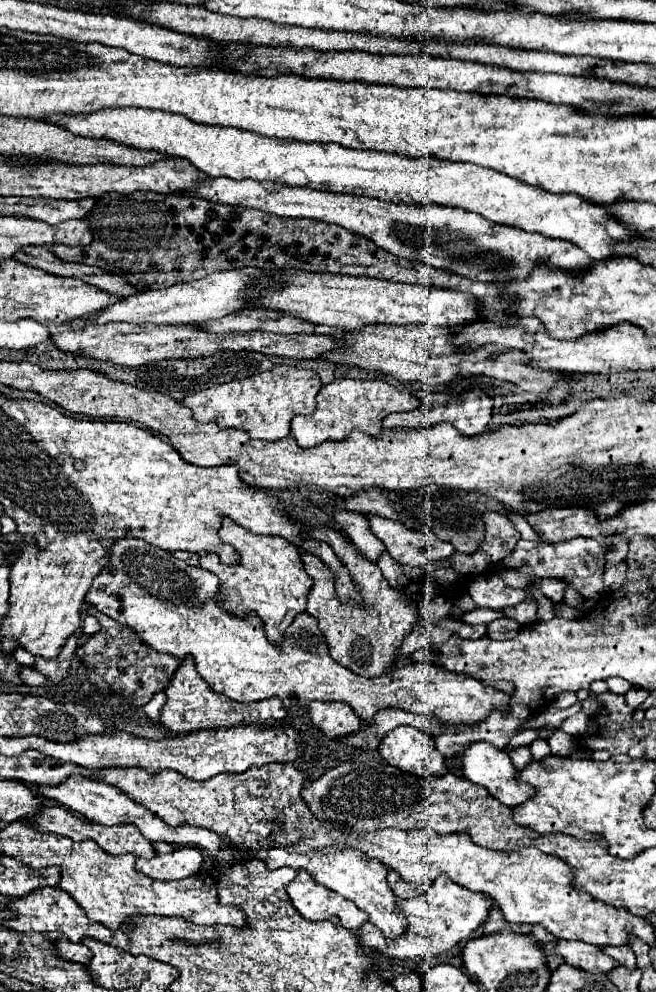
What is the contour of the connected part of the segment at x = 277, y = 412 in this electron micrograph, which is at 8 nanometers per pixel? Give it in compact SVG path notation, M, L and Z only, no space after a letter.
M275 366L257 376L233 380L221 386L211 386L193 396L187 396L183 404L191 408L199 422L217 422L221 428L235 428L249 432L251 438L277 440L289 436L289 422L297 414L313 414L315 396L321 390L321 380L315 370L297 366Z

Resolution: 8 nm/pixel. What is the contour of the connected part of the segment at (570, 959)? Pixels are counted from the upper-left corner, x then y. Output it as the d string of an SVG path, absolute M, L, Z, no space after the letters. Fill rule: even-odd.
M557 940L555 952L559 956L563 956L563 960L575 968L583 968L583 970L591 970L595 974L599 972L609 972L611 968L619 966L617 962L613 962L613 958L609 958L601 948L597 946L589 946L587 942L565 942L565 940Z

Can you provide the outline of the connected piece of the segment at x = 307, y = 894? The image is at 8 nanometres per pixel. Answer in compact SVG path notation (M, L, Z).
M305 870L297 872L297 878L287 884L287 894L299 914L307 920L325 920L329 916L339 916L341 924L349 930L357 930L367 914L353 902L347 902L333 890L317 884Z

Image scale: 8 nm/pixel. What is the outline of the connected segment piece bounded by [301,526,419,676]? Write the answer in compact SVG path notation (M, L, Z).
M317 526L303 530L303 538L327 542L337 554L337 558L349 570L353 584L359 592L359 602L349 600L347 604L343 604L341 598L335 594L335 574L329 570L329 566L325 566L317 556L301 552L305 572L313 578L313 586L307 596L307 612L317 618L319 628L327 638L331 656L339 664L347 666L351 672L357 672L361 676L379 676L391 666L395 650L401 646L403 638L417 624L419 620L417 603L411 601L402 590L389 586L379 566L373 564L369 558L365 558L365 554L361 554L341 530L333 530L329 526Z

